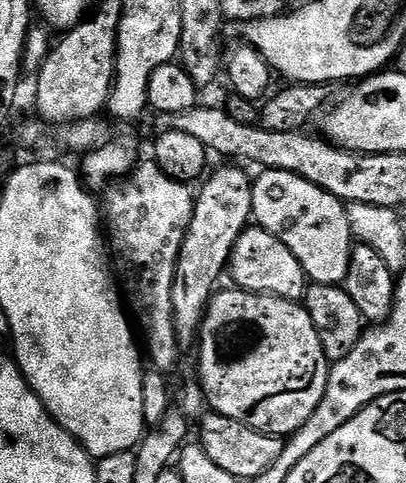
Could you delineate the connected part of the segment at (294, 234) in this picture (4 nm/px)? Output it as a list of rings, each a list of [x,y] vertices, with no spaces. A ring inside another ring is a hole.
[[[264,169],[259,175],[252,181],[254,221],[293,251],[312,283],[342,285],[355,245],[343,201],[291,171]]]

